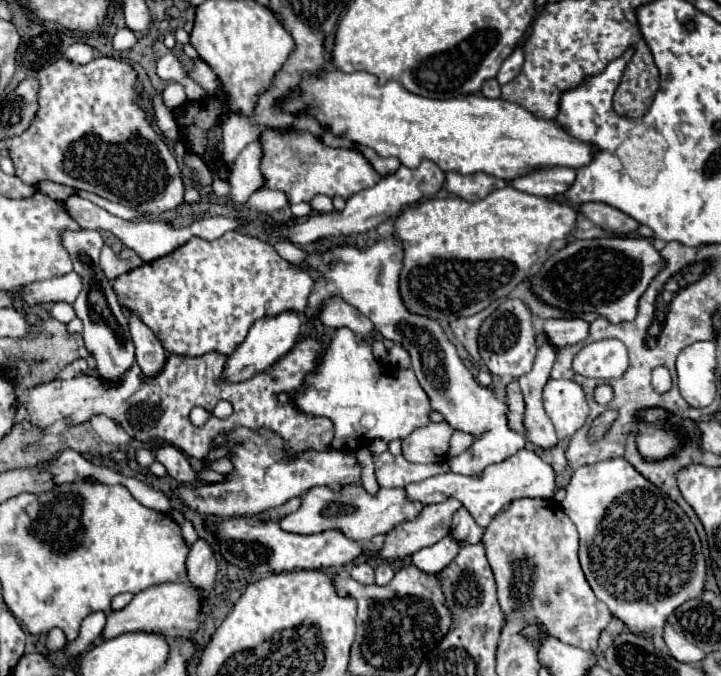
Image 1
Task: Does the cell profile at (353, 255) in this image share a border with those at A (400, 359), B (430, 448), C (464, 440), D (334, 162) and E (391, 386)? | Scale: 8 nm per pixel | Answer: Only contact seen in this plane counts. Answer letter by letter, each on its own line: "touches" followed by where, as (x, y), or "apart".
A: touches (407, 352)
B: touches (450, 425)
C: touches (468, 447)
D: apart
E: touches (422, 387)

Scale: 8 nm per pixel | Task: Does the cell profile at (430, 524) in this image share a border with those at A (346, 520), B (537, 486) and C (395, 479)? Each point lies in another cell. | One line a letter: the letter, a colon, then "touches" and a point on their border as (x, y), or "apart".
A: touches (406, 521)
B: touches (445, 500)
C: apart

